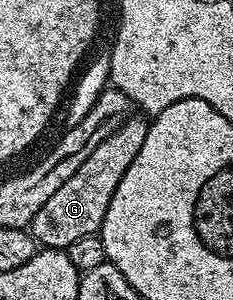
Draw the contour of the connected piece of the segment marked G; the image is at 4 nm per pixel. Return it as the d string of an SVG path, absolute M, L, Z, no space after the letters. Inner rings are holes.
M145 117L142 118L127 118L123 126L116 128L116 132L104 139L96 152L92 152L92 156L88 156L88 160L84 160L84 164L76 168L75 174L61 188L56 188L48 204L44 204L40 212L36 212L28 229L39 247L65 250L75 240L101 231L108 204L112 204L112 196L116 196L116 188L120 188L124 172L128 172L132 160L136 160L136 155L140 153L144 136L148 136L148 122Z

